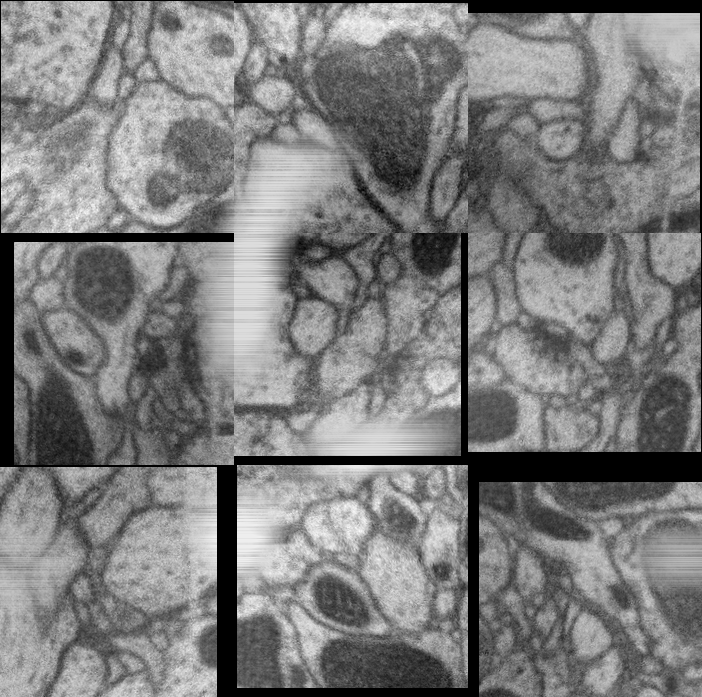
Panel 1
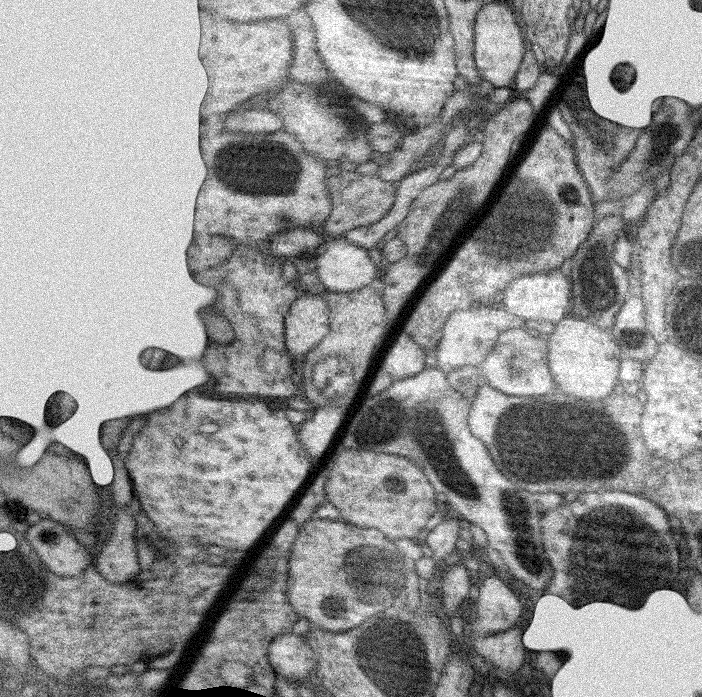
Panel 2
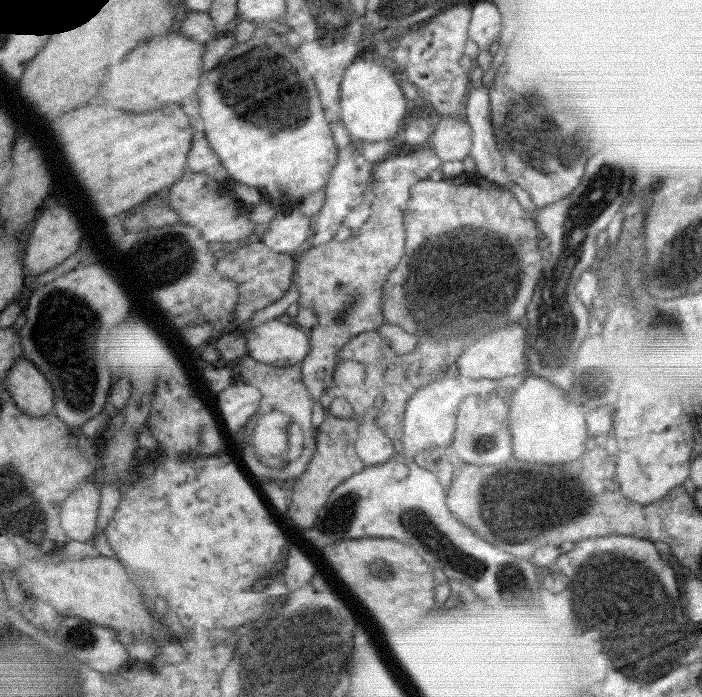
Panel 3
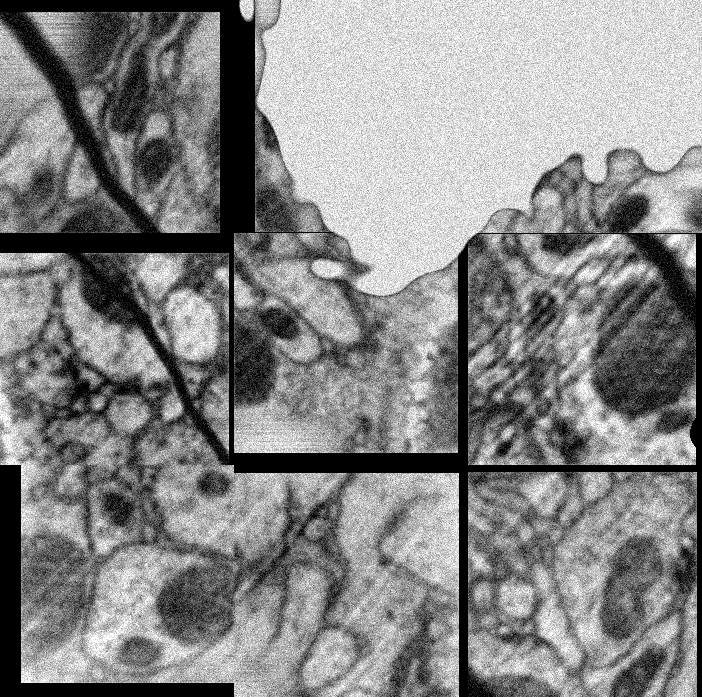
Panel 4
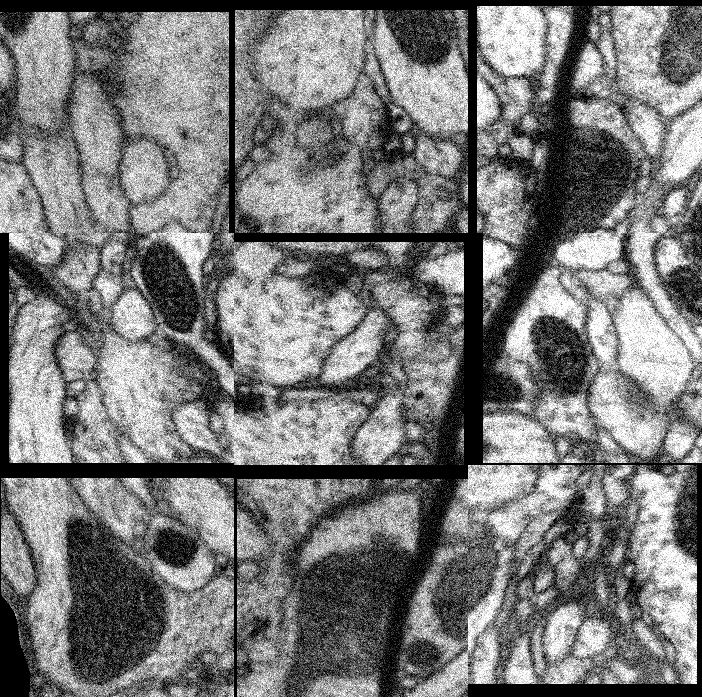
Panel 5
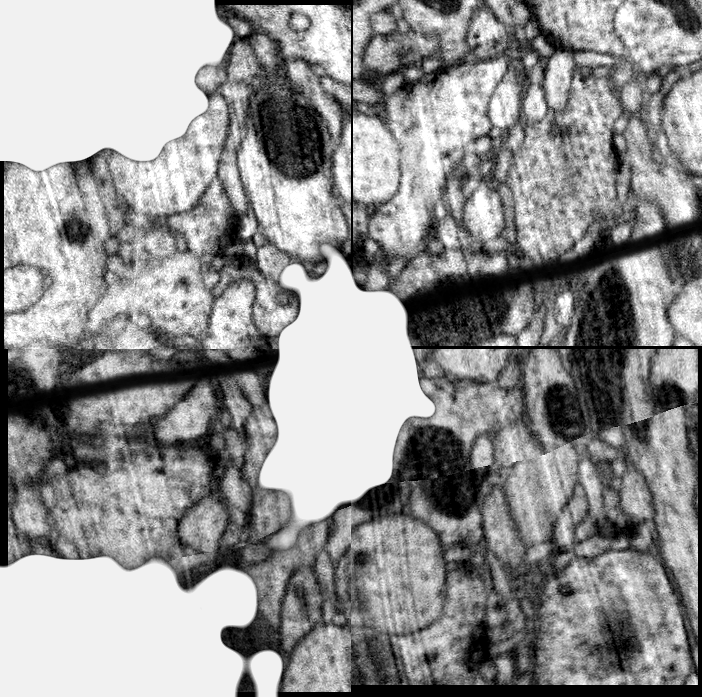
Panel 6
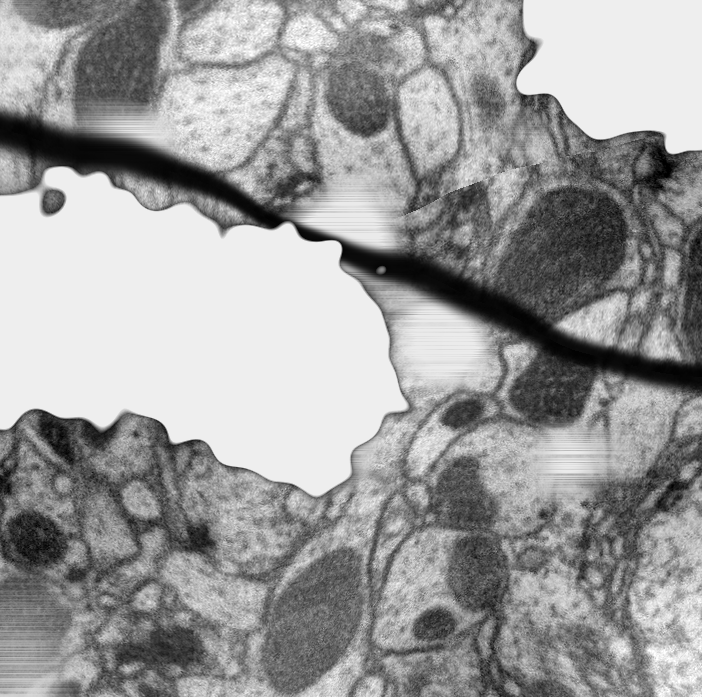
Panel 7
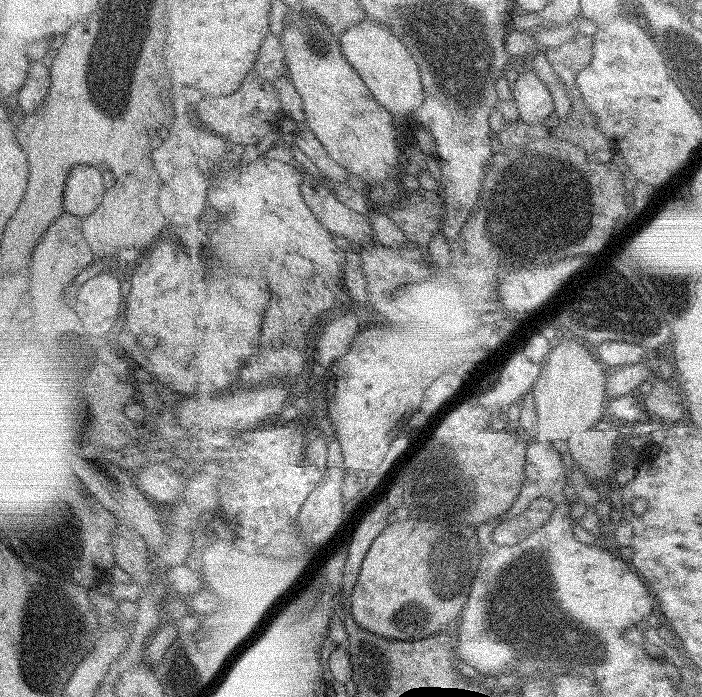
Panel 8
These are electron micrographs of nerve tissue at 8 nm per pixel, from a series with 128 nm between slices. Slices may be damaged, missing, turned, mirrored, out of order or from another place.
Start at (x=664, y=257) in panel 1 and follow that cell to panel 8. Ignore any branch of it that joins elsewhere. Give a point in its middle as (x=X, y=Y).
(x=392, y=74)

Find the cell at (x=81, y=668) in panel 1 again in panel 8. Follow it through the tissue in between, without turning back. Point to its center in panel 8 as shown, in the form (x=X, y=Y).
(x=86, y=190)

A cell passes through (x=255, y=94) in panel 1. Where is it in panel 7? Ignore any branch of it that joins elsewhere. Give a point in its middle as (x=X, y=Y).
(x=542, y=153)

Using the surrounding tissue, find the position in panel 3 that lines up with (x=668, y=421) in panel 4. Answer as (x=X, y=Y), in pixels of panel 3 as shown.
(x=676, y=684)

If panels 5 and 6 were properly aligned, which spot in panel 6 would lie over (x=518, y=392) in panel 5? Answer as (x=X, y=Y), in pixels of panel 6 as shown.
(x=414, y=500)

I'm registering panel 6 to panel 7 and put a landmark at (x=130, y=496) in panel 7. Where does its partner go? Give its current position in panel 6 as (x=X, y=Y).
(x=24, y=515)

